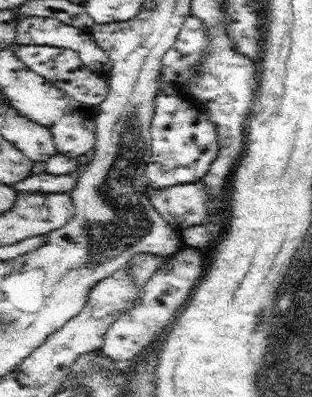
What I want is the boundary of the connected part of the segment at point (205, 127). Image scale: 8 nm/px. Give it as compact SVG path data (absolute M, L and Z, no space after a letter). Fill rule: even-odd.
M158 78L158 86L162 88L156 96L156 112L152 118L150 134L152 134L152 156L146 164L146 180L150 190L174 188L180 184L200 182L214 158L218 156L216 144L216 126L202 114L192 102L184 100L180 94L170 92L164 78Z

